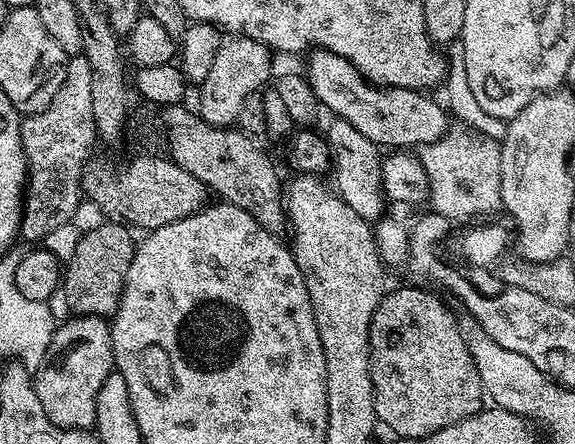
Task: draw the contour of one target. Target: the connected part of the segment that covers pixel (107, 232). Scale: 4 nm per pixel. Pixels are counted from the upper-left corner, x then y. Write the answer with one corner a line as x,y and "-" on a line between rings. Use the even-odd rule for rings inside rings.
102,222
91,228
75,244
71,261
66,261
61,281
61,296
67,299
70,310
77,316
114,317
125,290
129,266
137,247
136,237
126,224

